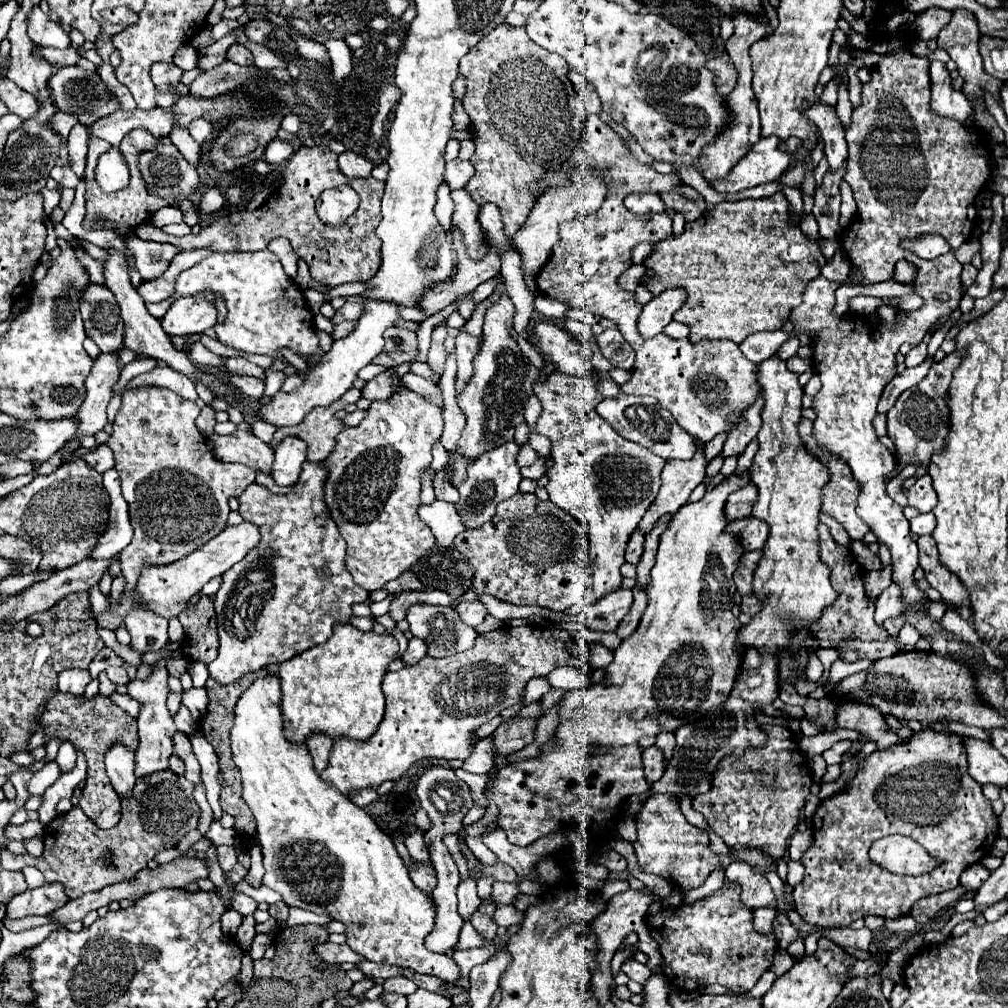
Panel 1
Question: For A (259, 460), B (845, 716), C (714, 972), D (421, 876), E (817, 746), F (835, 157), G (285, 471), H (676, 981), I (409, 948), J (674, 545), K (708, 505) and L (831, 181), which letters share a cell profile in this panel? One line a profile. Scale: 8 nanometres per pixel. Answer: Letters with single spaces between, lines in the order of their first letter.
A
B
C H
D
E
F
G
I
J K
L

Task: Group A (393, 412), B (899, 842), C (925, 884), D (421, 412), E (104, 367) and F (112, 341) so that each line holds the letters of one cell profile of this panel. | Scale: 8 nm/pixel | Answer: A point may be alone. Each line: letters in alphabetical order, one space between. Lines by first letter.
A D
B
C
E
F

